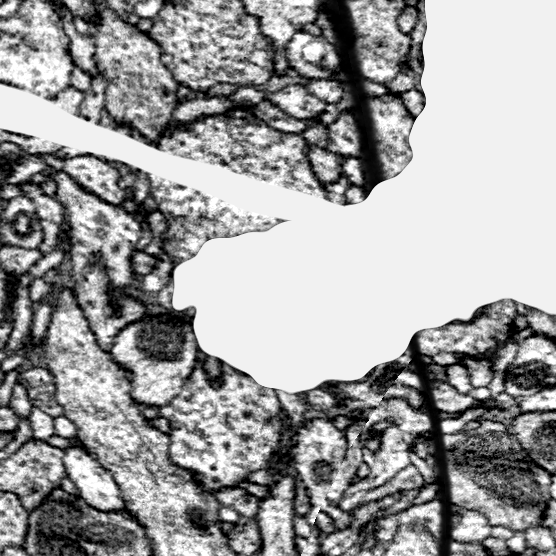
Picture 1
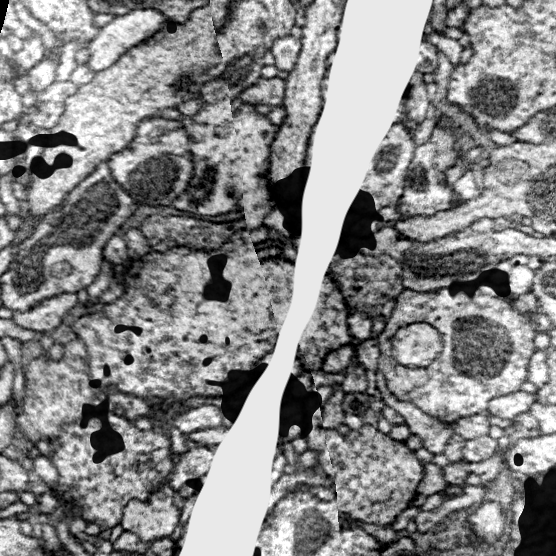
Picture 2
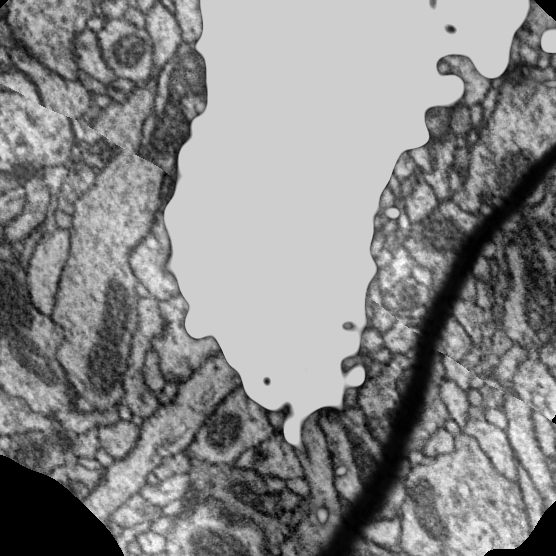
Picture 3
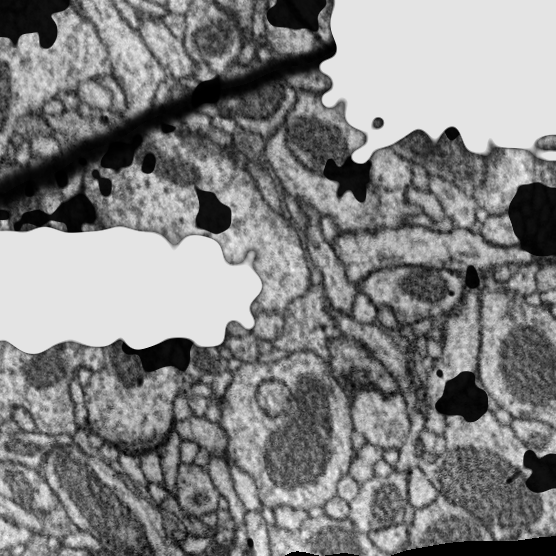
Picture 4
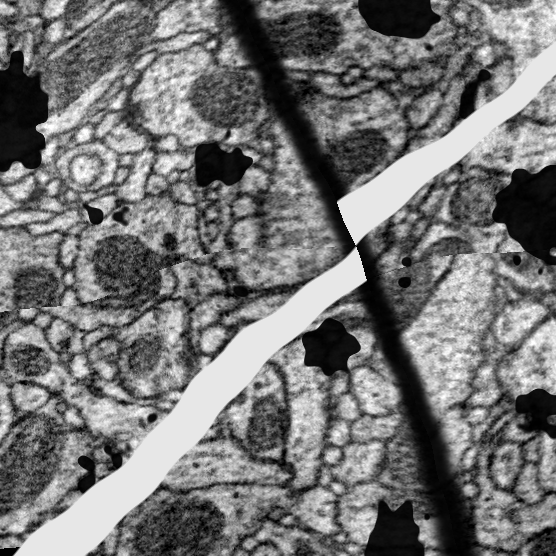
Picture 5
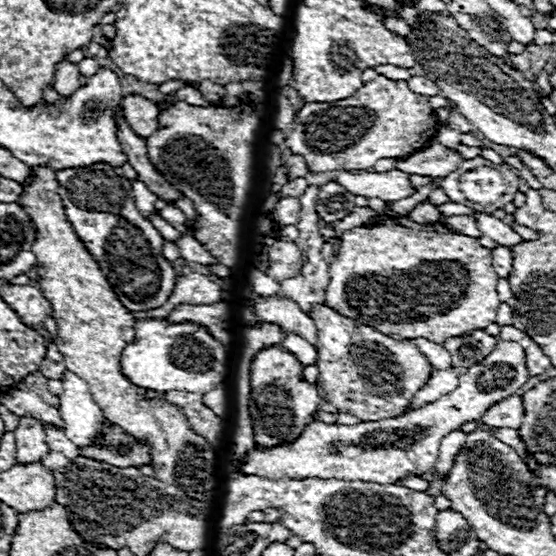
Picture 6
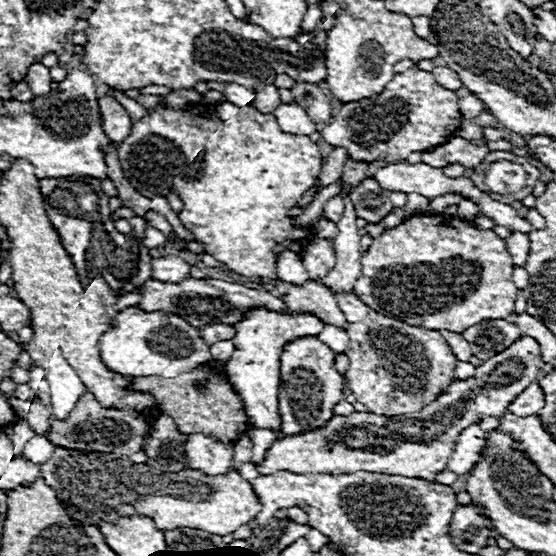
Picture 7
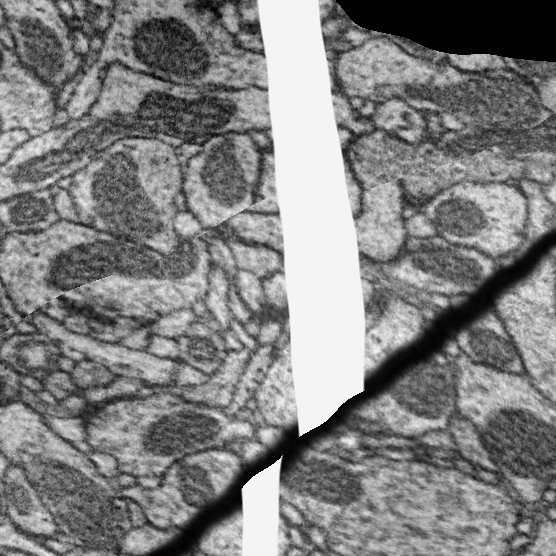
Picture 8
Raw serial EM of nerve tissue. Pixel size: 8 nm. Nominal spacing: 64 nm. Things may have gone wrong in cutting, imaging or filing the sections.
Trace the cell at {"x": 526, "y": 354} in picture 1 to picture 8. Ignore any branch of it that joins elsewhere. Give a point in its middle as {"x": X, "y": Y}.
{"x": 125, "y": 103}

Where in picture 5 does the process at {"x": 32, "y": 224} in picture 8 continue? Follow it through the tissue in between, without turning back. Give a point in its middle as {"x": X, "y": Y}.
{"x": 65, "y": 340}

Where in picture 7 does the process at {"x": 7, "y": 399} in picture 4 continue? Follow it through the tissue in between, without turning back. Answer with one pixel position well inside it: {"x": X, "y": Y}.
{"x": 368, "y": 41}

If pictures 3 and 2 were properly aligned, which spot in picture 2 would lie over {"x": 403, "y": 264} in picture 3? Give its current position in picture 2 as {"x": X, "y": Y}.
{"x": 331, "y": 411}

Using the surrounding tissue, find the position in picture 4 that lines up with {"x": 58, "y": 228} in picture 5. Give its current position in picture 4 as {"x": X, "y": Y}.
{"x": 259, "y": 524}

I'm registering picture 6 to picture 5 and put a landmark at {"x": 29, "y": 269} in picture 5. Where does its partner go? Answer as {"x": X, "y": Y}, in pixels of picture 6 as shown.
{"x": 547, "y": 285}

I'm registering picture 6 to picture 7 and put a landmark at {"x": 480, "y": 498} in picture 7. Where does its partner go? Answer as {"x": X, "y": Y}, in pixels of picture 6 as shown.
{"x": 465, "y": 508}

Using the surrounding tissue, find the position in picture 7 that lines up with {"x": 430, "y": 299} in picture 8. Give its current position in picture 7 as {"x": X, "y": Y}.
{"x": 202, "y": 268}

